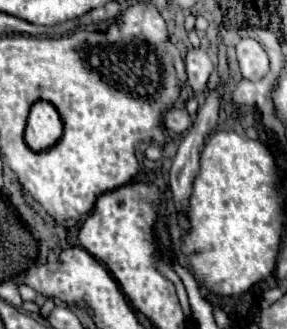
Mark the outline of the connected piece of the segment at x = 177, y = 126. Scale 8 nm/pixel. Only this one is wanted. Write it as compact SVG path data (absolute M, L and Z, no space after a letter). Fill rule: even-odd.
M173 108L165 116L165 126L177 134L183 134L191 128L191 116L185 108Z

